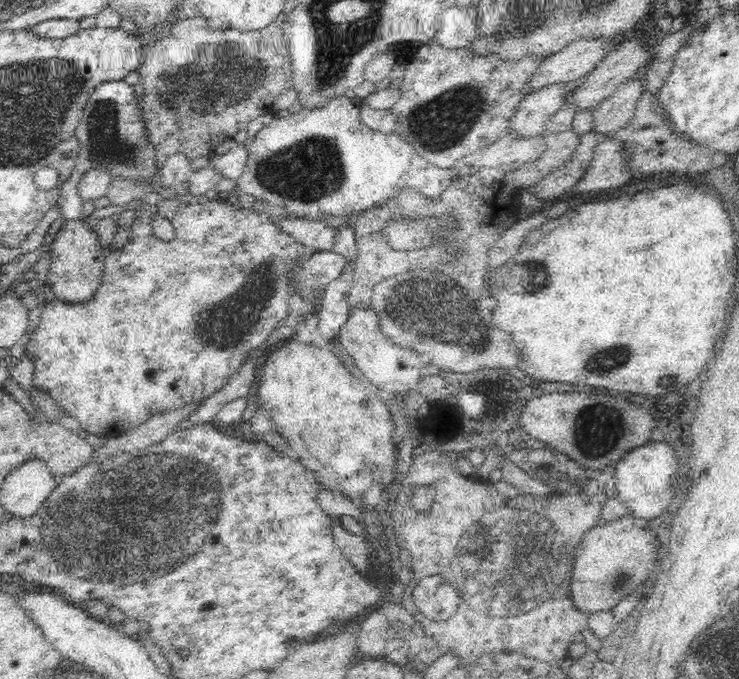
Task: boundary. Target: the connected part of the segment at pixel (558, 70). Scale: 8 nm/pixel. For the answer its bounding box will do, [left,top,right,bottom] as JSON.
[527,38,622,93]

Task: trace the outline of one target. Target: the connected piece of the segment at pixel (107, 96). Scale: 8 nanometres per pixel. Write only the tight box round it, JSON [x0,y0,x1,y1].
[57,81,159,220]

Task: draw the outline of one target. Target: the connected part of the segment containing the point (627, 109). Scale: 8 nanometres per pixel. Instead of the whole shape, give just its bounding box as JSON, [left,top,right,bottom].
[592,71,645,136]

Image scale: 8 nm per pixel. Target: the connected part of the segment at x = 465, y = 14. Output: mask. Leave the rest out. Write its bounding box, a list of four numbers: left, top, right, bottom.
[432,7,478,48]

